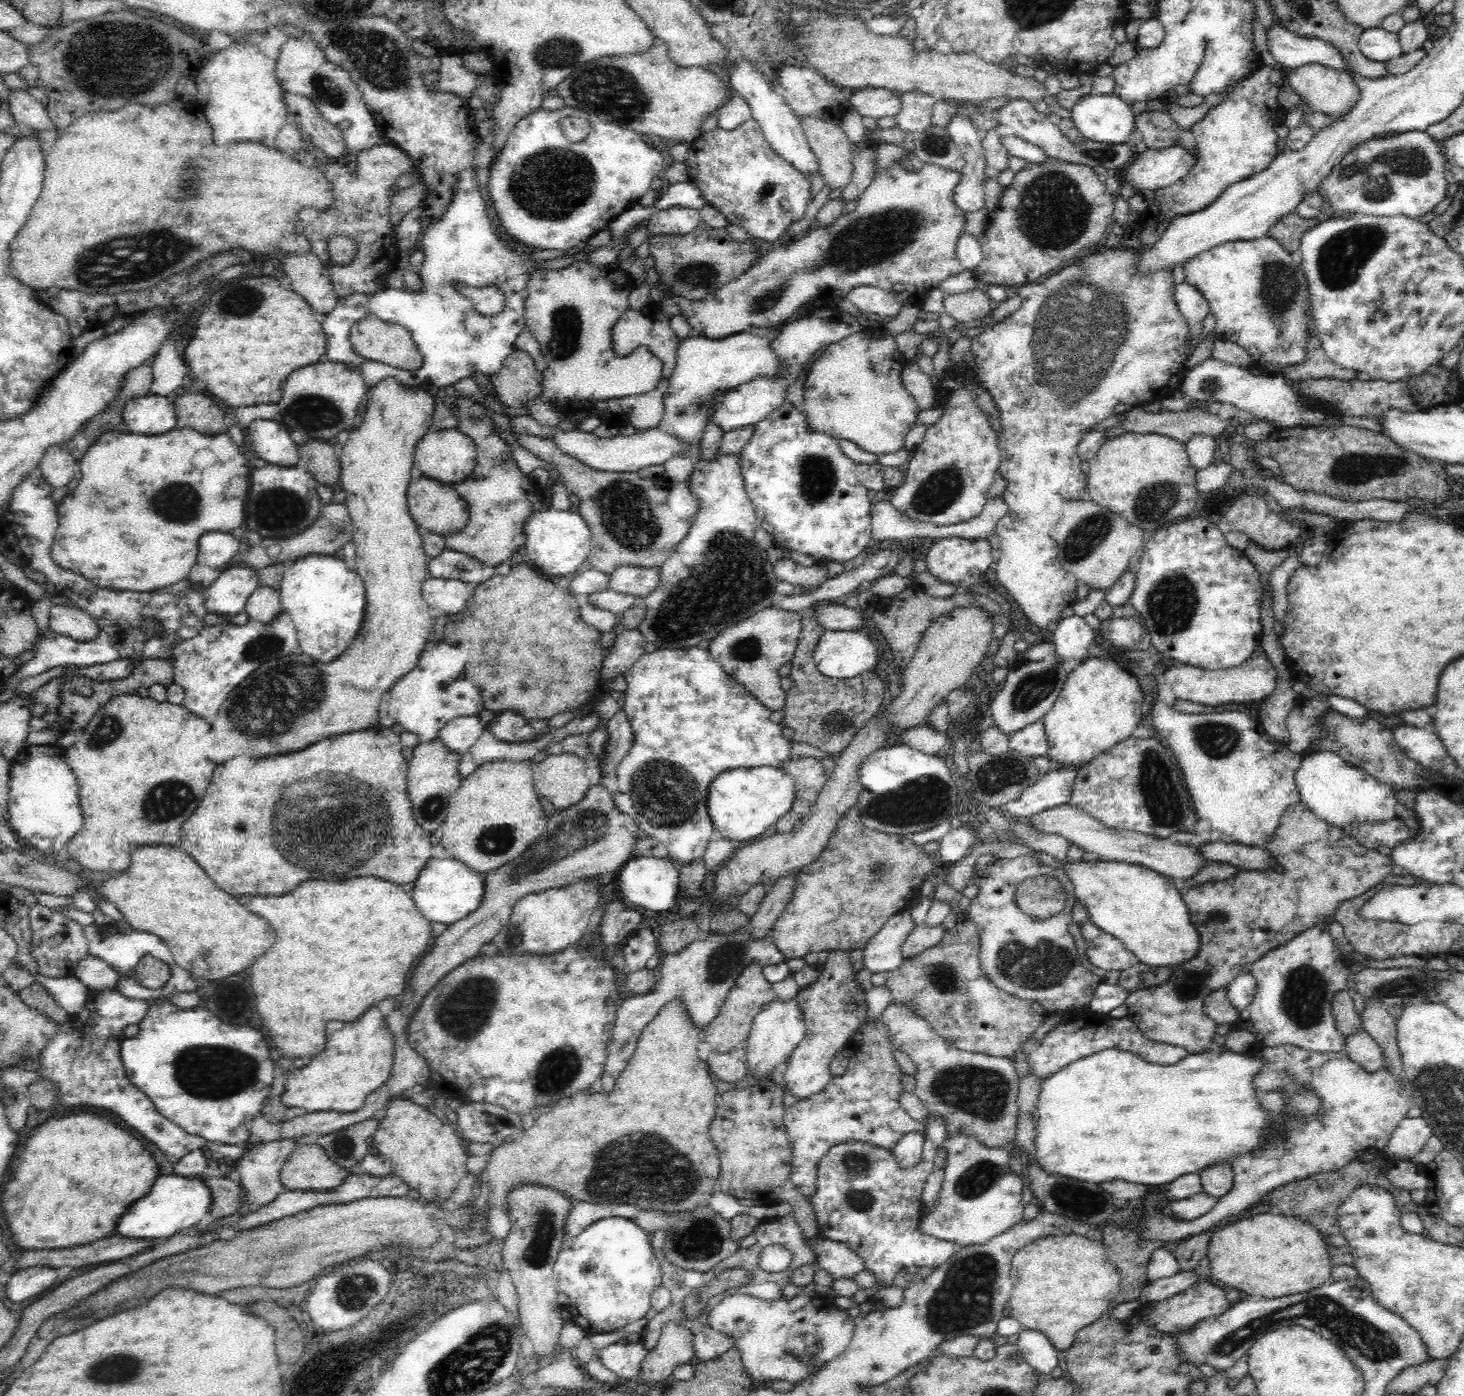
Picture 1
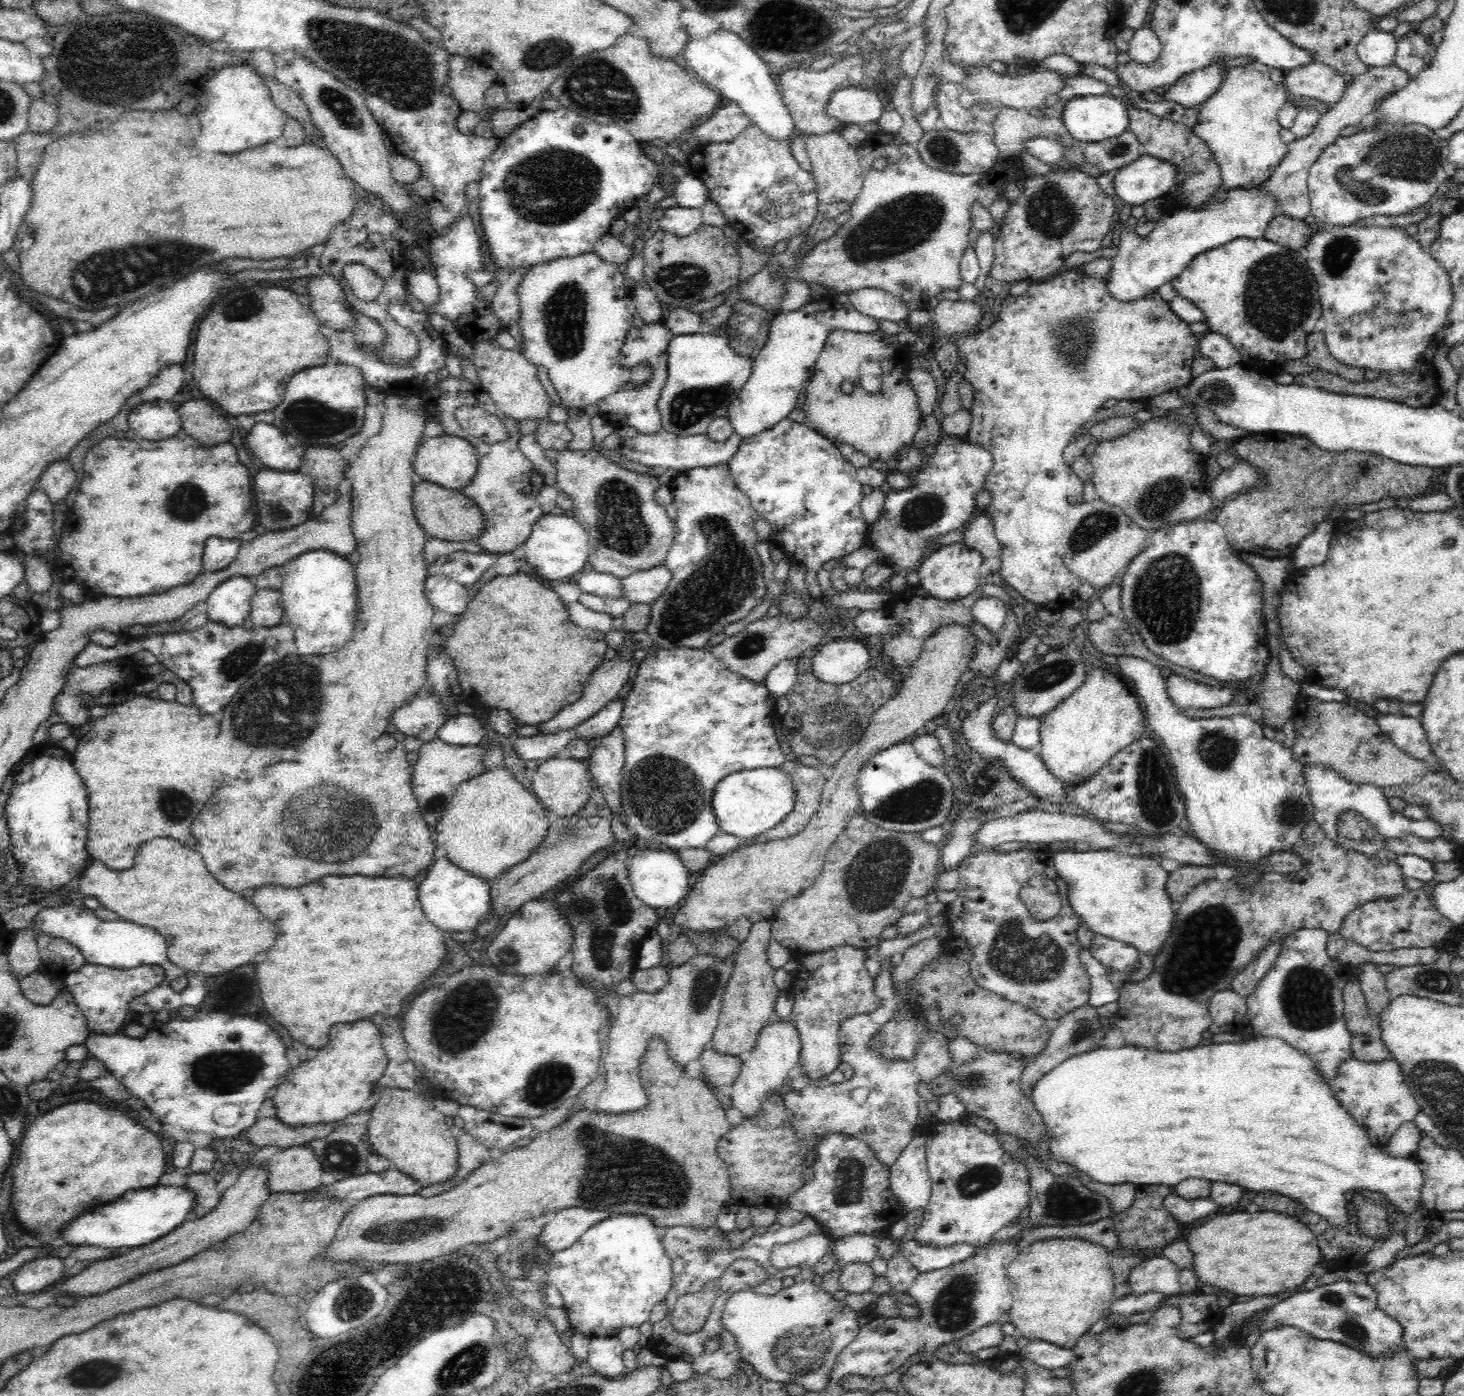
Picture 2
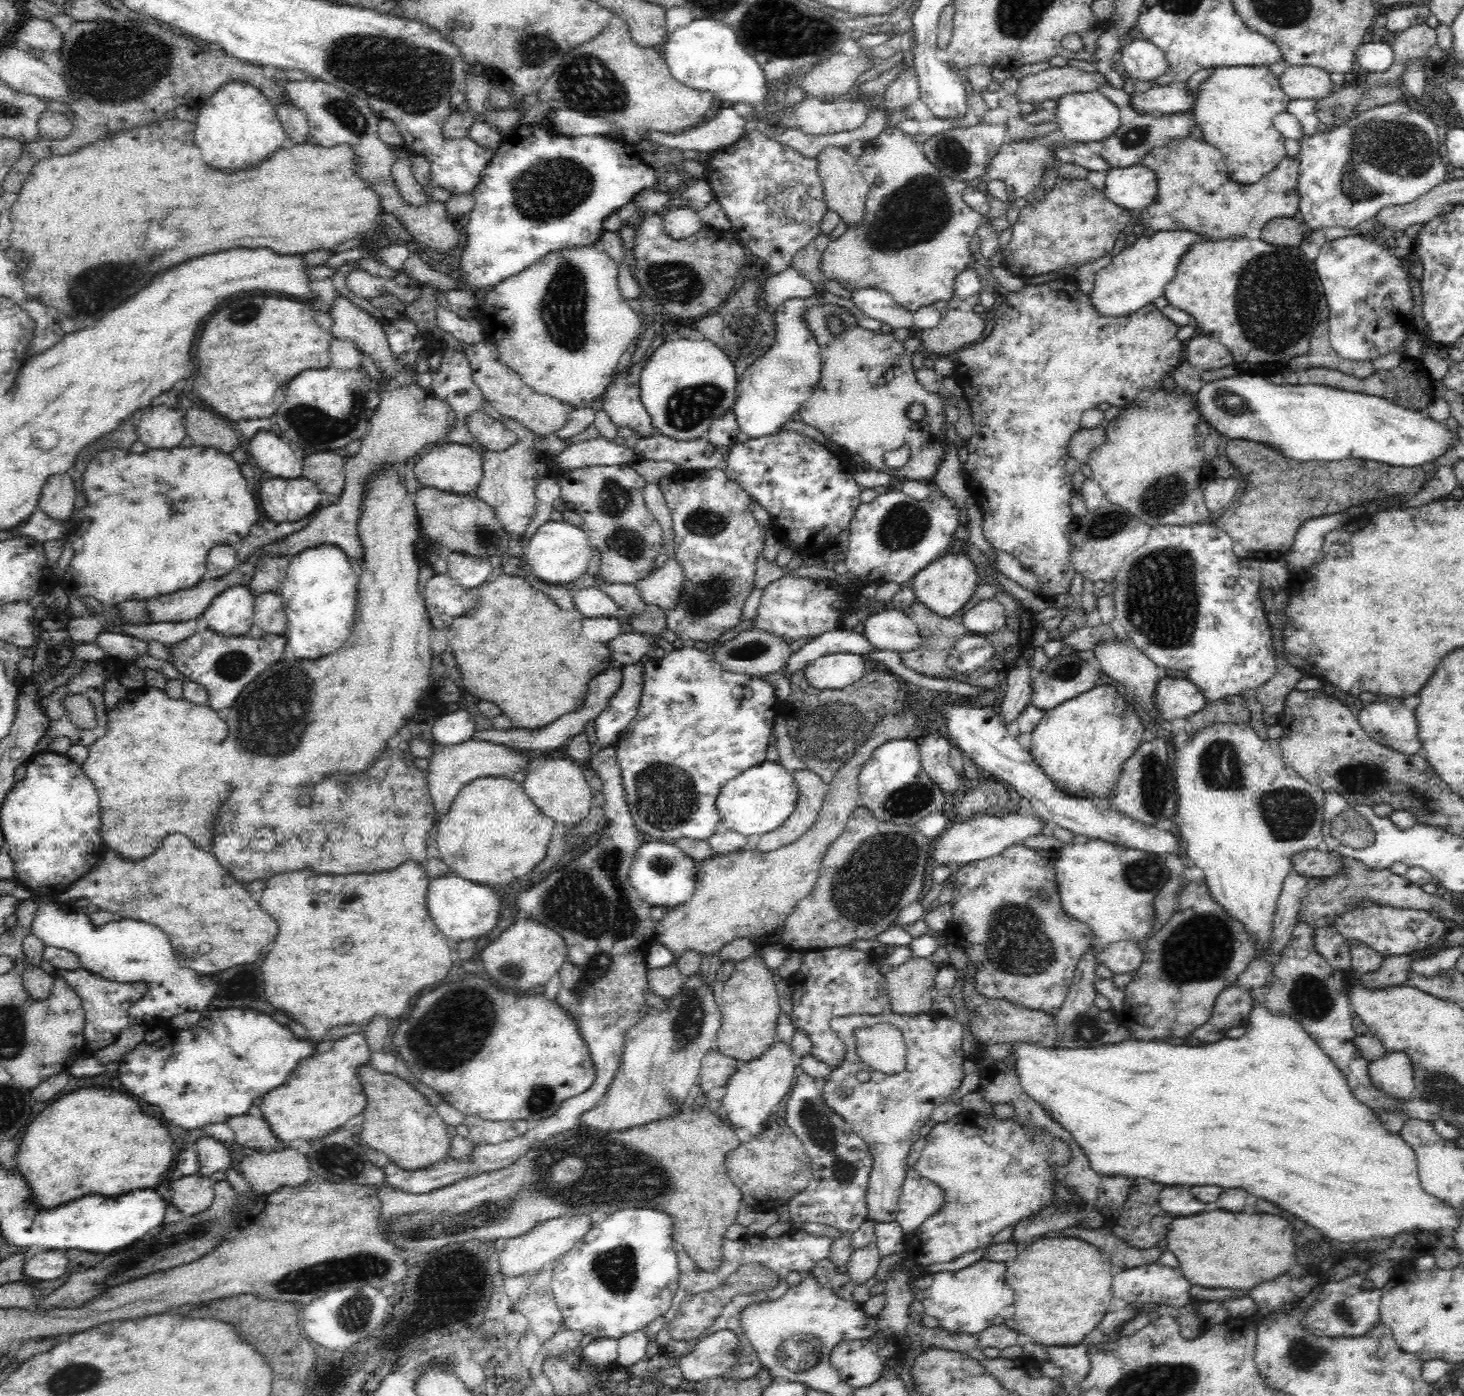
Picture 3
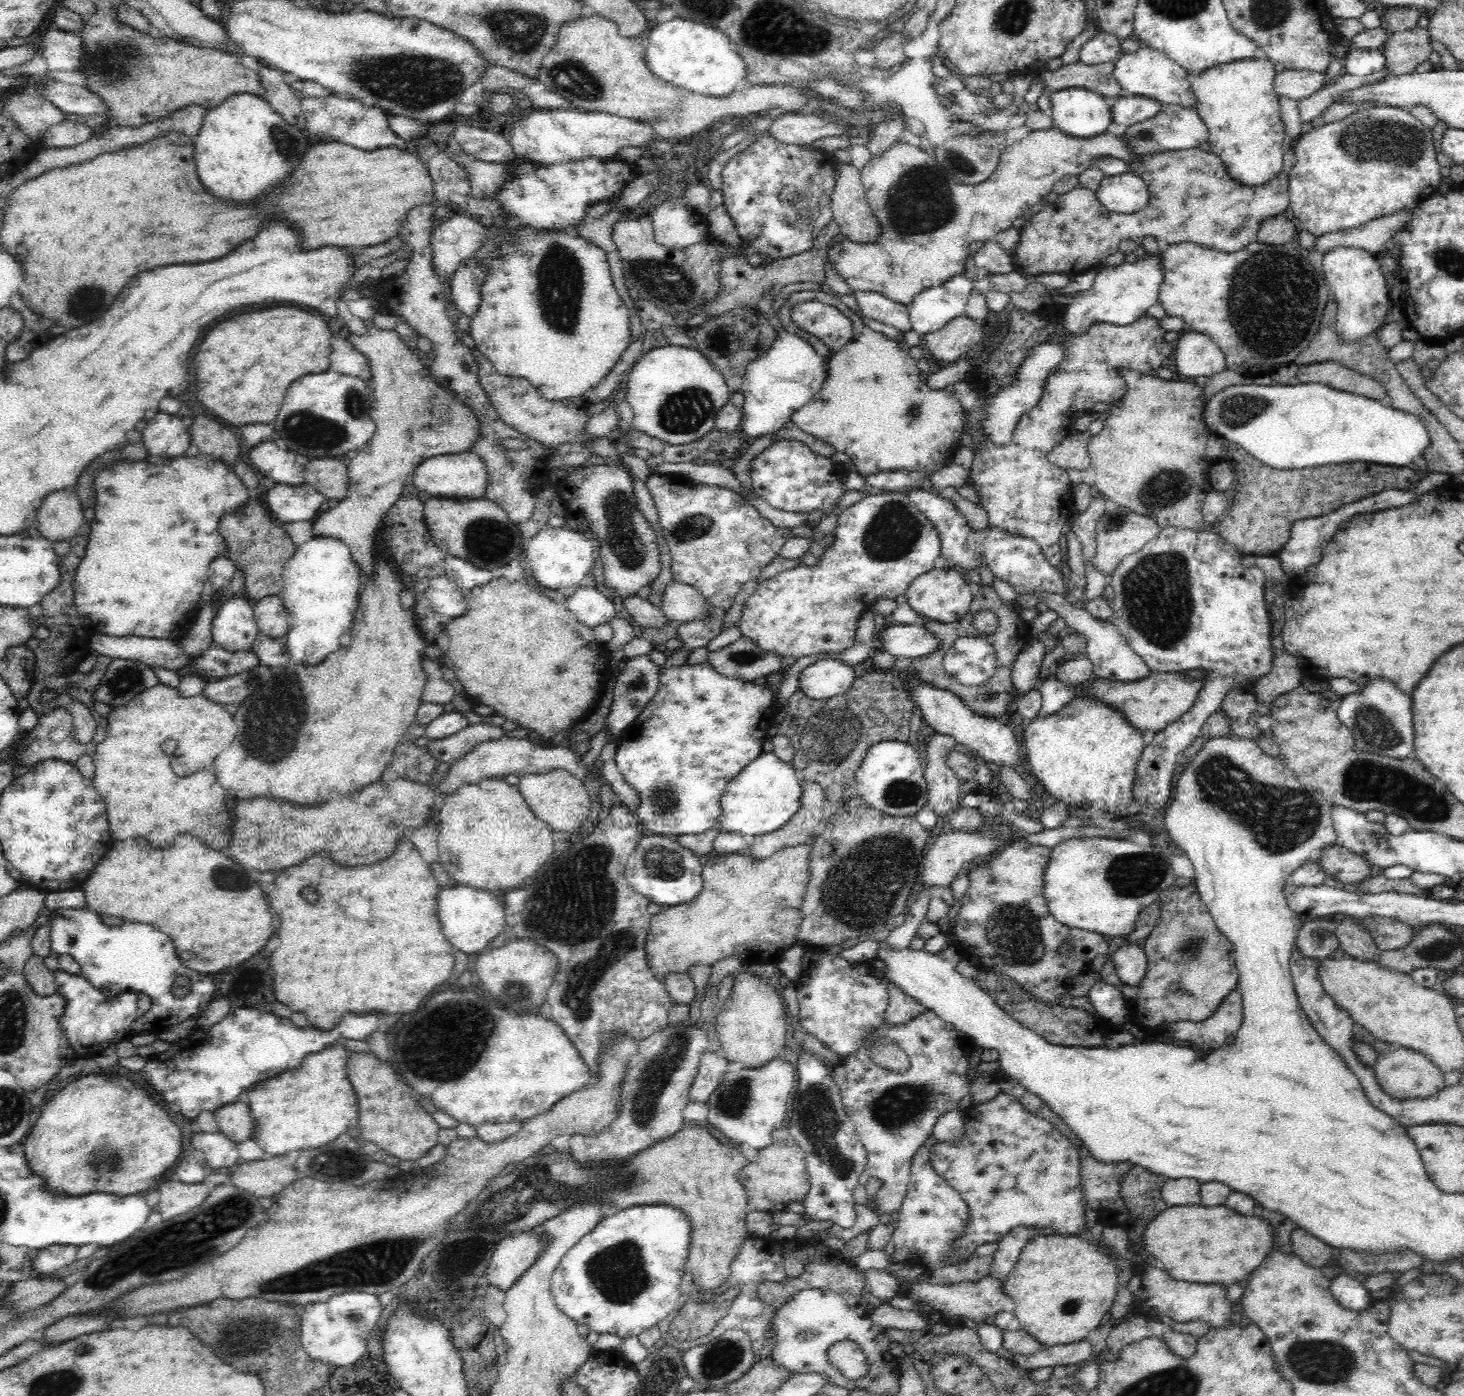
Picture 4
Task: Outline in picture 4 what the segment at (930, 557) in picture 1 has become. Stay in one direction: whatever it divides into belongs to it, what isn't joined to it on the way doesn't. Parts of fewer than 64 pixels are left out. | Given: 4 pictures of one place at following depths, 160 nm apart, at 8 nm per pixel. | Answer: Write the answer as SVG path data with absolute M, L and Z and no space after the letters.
M946 567L930 569L928 572L917 576L910 583L904 595L910 608L918 616L924 616L929 620L936 620L944 624L962 620L966 614L969 614L973 600L963 573Z

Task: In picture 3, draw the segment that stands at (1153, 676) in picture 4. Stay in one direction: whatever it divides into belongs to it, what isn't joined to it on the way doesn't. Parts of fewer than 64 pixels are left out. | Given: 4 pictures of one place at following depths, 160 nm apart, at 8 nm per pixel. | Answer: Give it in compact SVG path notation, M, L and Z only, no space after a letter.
M1187 677L1159 678L1154 688L1156 713L1166 721L1188 718L1205 707L1205 697Z

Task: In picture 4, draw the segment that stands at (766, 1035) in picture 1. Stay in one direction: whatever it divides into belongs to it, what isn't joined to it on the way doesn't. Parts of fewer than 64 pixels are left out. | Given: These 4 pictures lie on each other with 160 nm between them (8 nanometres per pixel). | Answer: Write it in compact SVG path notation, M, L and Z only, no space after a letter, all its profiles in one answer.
M778 1057L760 1067L726 1071L720 1080L720 1086L706 1100L706 1121L728 1137L728 1140L732 1140L732 1144L748 1144L759 1151L773 1143L773 1130L782 1128L794 1078L796 1072L792 1064L781 1061Z

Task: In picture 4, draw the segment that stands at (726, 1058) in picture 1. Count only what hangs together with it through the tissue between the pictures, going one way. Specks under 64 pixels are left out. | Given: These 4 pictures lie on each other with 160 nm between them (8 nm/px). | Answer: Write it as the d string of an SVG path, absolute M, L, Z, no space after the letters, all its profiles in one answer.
M718 1051L704 1052L700 1056L696 1075L690 1090L688 1090L688 1100L692 1102L706 1103L707 1098L720 1086L723 1074L726 1072L726 1064L729 1060Z

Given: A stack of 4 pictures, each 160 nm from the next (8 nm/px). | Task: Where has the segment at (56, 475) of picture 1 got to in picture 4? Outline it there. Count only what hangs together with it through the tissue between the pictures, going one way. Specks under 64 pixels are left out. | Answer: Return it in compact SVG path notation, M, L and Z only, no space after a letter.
M72 490L46 496L36 518L38 533L53 543L70 540L80 532L80 527L84 524L82 508L76 492Z

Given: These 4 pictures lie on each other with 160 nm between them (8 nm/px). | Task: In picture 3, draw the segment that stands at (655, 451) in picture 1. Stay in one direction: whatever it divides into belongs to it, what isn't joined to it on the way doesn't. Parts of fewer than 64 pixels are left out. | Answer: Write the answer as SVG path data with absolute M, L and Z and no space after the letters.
M668 436L644 437L638 441L636 453L650 461L668 460L680 470L699 471L722 467L726 452L711 444L710 440L678 441Z

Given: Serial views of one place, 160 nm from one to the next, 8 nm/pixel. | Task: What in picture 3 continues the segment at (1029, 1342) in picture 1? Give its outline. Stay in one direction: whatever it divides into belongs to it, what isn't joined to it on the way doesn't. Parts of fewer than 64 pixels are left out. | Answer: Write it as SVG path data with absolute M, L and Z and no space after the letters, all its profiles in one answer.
M1085 1342L1074 1346L1045 1346L1050 1354L1050 1362L1056 1366L1067 1368L1084 1380L1091 1369L1088 1360L1089 1346Z

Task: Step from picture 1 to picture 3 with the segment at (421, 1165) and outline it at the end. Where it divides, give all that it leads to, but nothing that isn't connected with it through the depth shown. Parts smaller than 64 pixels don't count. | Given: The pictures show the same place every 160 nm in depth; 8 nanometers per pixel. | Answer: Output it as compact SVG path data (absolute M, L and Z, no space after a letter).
M370 1063L360 1064L356 1076L366 1096L359 1136L361 1144L386 1152L400 1168L419 1170L447 1158L450 1134L435 1109L435 1100L424 1097L410 1082L397 1075L381 1072Z

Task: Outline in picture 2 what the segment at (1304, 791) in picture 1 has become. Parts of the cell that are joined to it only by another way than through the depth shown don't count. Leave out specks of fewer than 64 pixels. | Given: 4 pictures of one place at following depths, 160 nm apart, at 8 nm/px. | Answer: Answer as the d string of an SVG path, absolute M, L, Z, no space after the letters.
M1320 764L1306 765L1303 775L1313 802L1314 821L1320 825L1320 830L1324 832L1324 835L1328 836L1328 839L1334 841L1334 812L1344 812L1344 806L1352 806L1352 810L1360 812L1376 828L1378 836L1374 840L1370 840L1370 842L1364 842L1364 844L1358 844L1358 842L1352 842L1352 840L1344 838L1339 844L1345 849L1360 851L1362 855L1372 855L1378 859L1384 859L1385 844L1390 839L1414 835L1420 837L1422 841L1433 841L1440 836L1440 827L1432 820L1416 821L1414 819L1406 819L1406 817L1402 816L1402 813L1392 811L1392 808L1388 807L1384 793L1376 785L1348 783L1348 780L1336 775L1334 769L1322 768Z

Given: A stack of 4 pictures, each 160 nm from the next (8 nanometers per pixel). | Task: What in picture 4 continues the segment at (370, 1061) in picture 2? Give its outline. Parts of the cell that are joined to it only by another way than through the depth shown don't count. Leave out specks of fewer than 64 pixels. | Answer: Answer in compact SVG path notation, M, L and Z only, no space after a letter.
M341 1041L306 1055L298 1068L288 1068L247 1089L248 1111L254 1119L250 1139L260 1145L267 1157L282 1156L292 1150L320 1148L344 1134L358 1116L356 1095L348 1080L346 1060L349 1051Z

